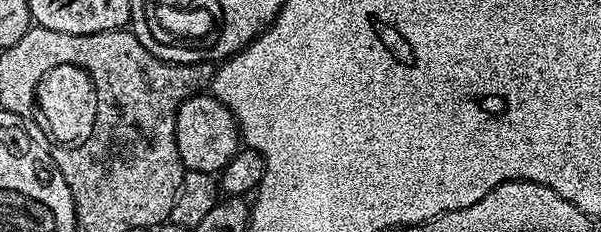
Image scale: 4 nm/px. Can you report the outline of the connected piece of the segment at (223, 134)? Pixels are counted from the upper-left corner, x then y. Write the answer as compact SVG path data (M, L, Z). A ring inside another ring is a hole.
M199 95L188 96L177 110L175 119L177 154L188 172L219 174L240 150L239 123L235 121L235 115L215 96Z

